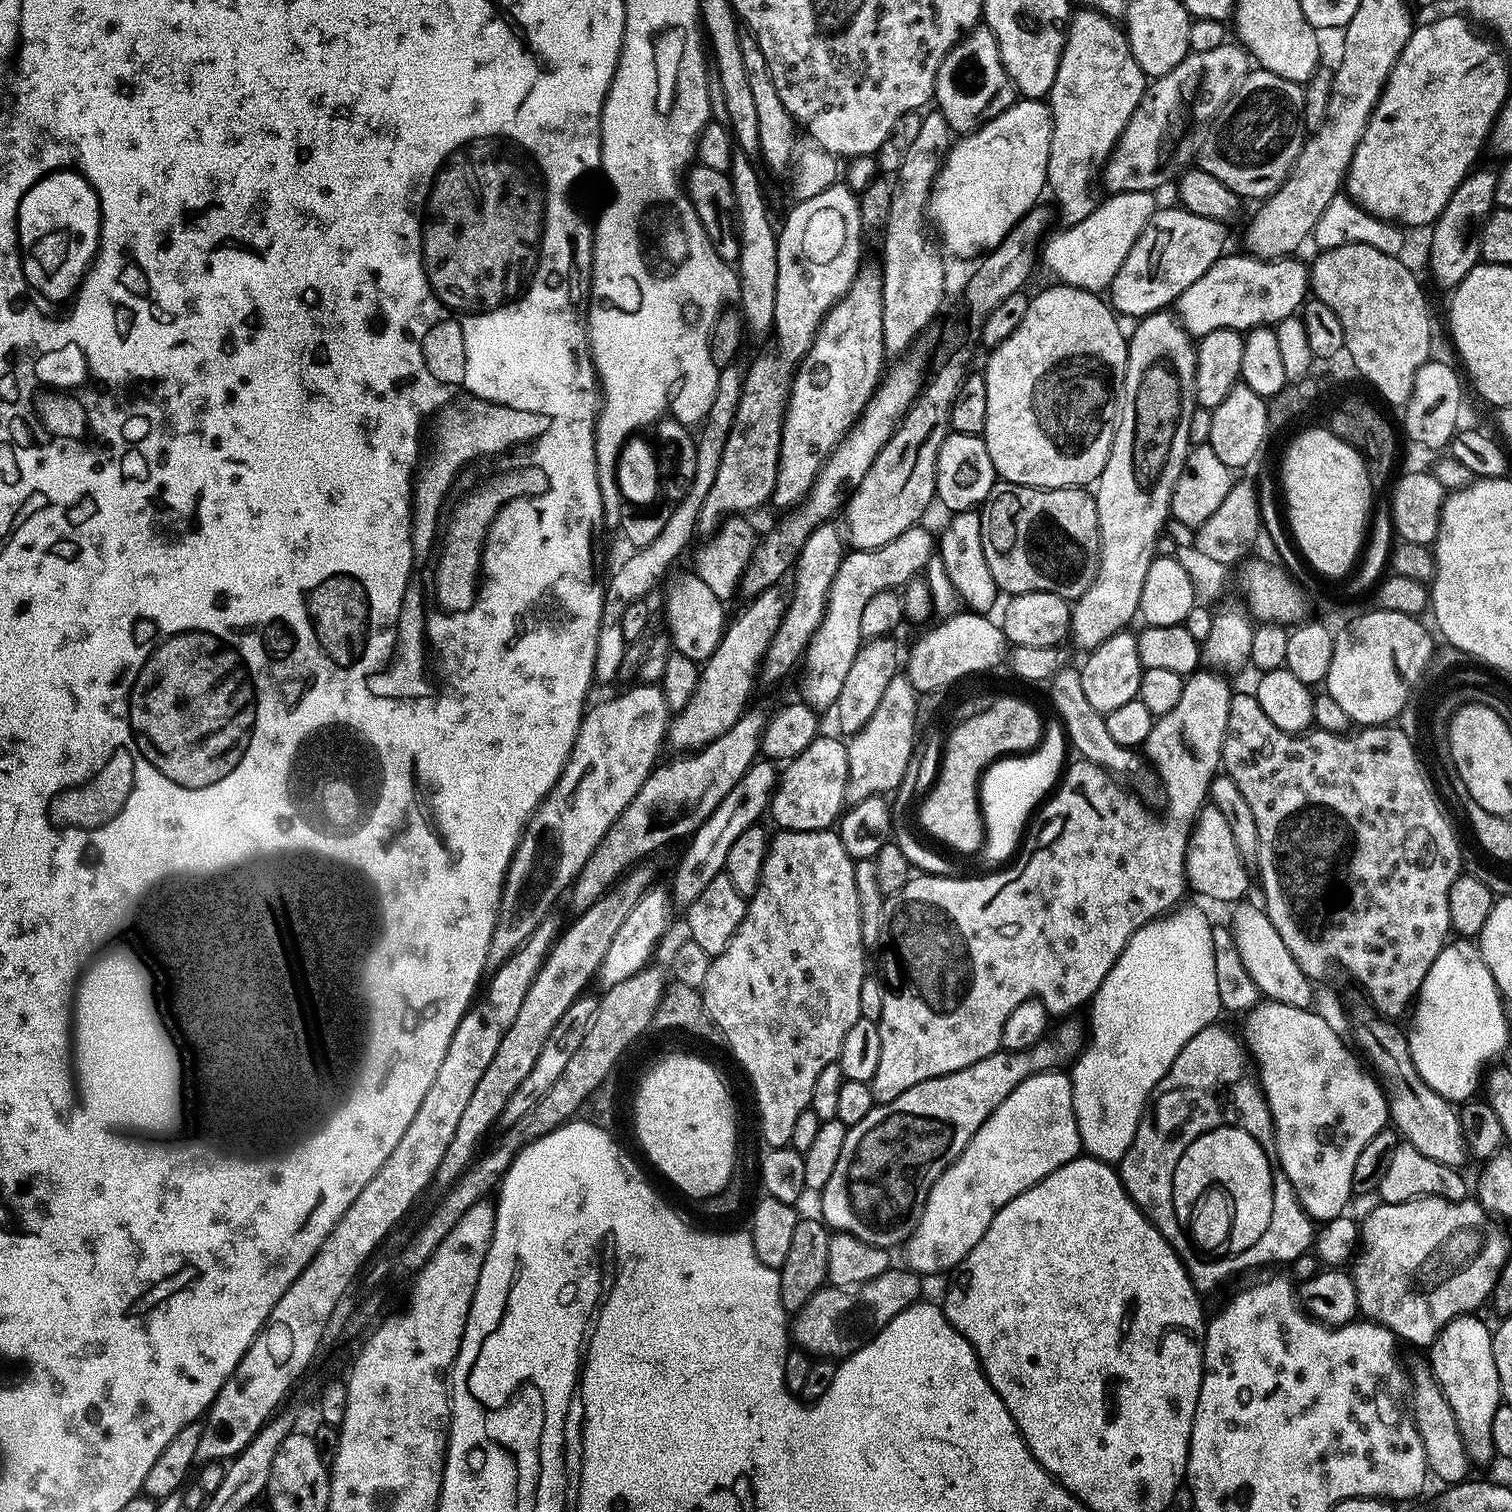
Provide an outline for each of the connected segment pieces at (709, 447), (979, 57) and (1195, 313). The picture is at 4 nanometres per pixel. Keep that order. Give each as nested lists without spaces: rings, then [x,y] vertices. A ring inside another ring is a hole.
[[[739,363],[725,364],[720,368],[718,386],[714,390],[714,402],[710,402],[710,410],[702,421],[702,427],[698,432],[696,440],[696,473],[692,484],[675,507],[668,513],[666,526],[662,526],[662,534],[650,542],[650,546],[637,548],[633,551],[626,562],[615,565],[612,577],[604,588],[604,609],[602,610],[602,622],[598,632],[598,650],[594,660],[596,675],[595,683],[612,684],[616,675],[624,668],[624,659],[628,656],[630,641],[622,634],[622,618],[626,610],[634,602],[651,597],[655,590],[656,583],[668,572],[668,567],[679,558],[684,552],[684,547],[691,542],[692,536],[697,535],[696,523],[702,510],[702,502],[706,494],[710,494],[710,486],[714,486],[714,477],[718,475],[718,466],[722,466],[722,450],[726,446],[728,432],[734,422],[734,414],[738,410],[738,402],[744,385],[744,372],[739,368]],[[704,428],[704,429],[703,429]],[[676,508],[676,509],[675,509]]]
[[[987,26],[973,28],[967,36],[962,36],[960,41],[946,54],[936,79],[934,104],[946,118],[946,122],[951,126],[953,133],[967,134],[975,132],[977,128],[989,124],[994,117],[1005,112],[1008,107],[1016,103],[1017,99],[1018,93],[1004,69],[998,42]]]
[[[1225,254],[1177,298],[1174,305],[1175,315],[1180,325],[1188,331],[1189,336],[1199,338],[1210,334],[1214,330],[1233,328],[1235,332],[1244,334],[1253,328],[1275,326],[1280,324],[1287,316],[1297,315],[1305,303],[1310,292],[1310,268],[1307,263],[1296,260],[1300,258],[1285,258],[1283,260],[1259,260],[1257,256],[1243,254],[1244,256],[1231,256]]]

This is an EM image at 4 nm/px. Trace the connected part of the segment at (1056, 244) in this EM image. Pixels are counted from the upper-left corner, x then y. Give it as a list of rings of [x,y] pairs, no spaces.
[[[1118,192],[1115,193],[1116,212],[1091,212],[1086,219],[1077,224],[1067,225],[1055,236],[1047,237],[1042,248],[1042,260],[1048,263],[1055,279],[1071,288],[1085,288],[1088,292],[1103,293],[1118,274],[1130,246],[1142,234],[1148,220],[1158,211],[1157,197],[1151,192]]]

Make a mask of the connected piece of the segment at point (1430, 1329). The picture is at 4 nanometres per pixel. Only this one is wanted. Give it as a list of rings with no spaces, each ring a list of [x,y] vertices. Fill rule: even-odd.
[[[1420,1196],[1417,1200],[1377,1205],[1364,1224],[1362,1220],[1359,1225],[1358,1255],[1350,1268],[1358,1290],[1360,1312],[1373,1324],[1390,1329],[1397,1341],[1404,1343],[1405,1340],[1416,1348],[1431,1349],[1438,1334],[1451,1320],[1479,1313],[1479,1308],[1489,1303],[1504,1263],[1510,1259],[1508,1236],[1475,1198],[1447,1200]]]

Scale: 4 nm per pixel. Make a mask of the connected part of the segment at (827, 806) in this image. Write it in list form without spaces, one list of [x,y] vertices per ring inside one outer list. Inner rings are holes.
[[[820,734],[806,750],[783,765],[770,805],[770,817],[777,824],[777,829],[823,832],[840,820],[848,799],[850,758],[847,743],[836,736]]]

